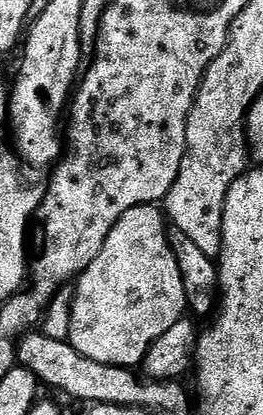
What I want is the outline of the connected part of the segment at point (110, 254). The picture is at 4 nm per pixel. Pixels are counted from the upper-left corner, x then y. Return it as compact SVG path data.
M138 205L125 211L109 231L101 255L79 274L74 289L69 334L73 348L85 359L97 359L97 363L142 366L152 343L161 339L173 323L184 320L188 312L185 283L171 250L164 210Z

